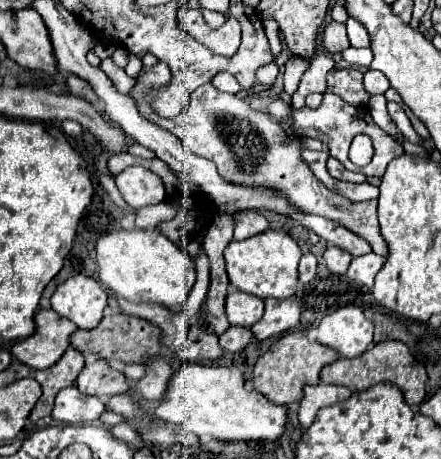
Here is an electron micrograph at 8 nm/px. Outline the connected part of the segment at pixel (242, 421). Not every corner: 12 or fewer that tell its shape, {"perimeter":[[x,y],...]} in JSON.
{"perimeter":[[182,362],[154,414],[216,440],[272,440],[286,408],[236,366]]}

